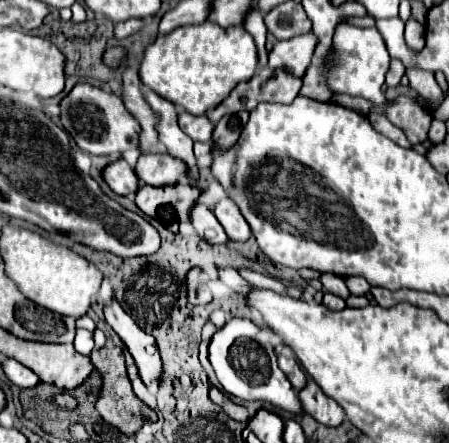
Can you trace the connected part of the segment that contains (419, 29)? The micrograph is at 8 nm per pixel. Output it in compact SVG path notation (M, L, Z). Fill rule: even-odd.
M409 18L405 23L405 40L411 48L423 48L425 44L425 26L421 26L415 18Z

